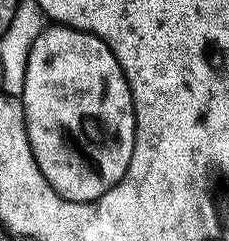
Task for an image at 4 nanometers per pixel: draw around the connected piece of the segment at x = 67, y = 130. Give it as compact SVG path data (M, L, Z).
M61 24L47 25L47 30L35 40L30 46L30 55L26 58L26 75L22 78L22 90L20 97L24 108L26 109L26 127L28 128L28 140L32 144L32 152L36 156L36 164L48 180L48 184L54 191L61 196L73 202L95 202L108 188L112 188L124 176L125 168L122 162L132 160L132 148L134 146L98 146L98 114L106 114L106 122L114 122L114 130L134 130L134 106L90 106L90 42L82 42L82 30L73 30L71 26Z

